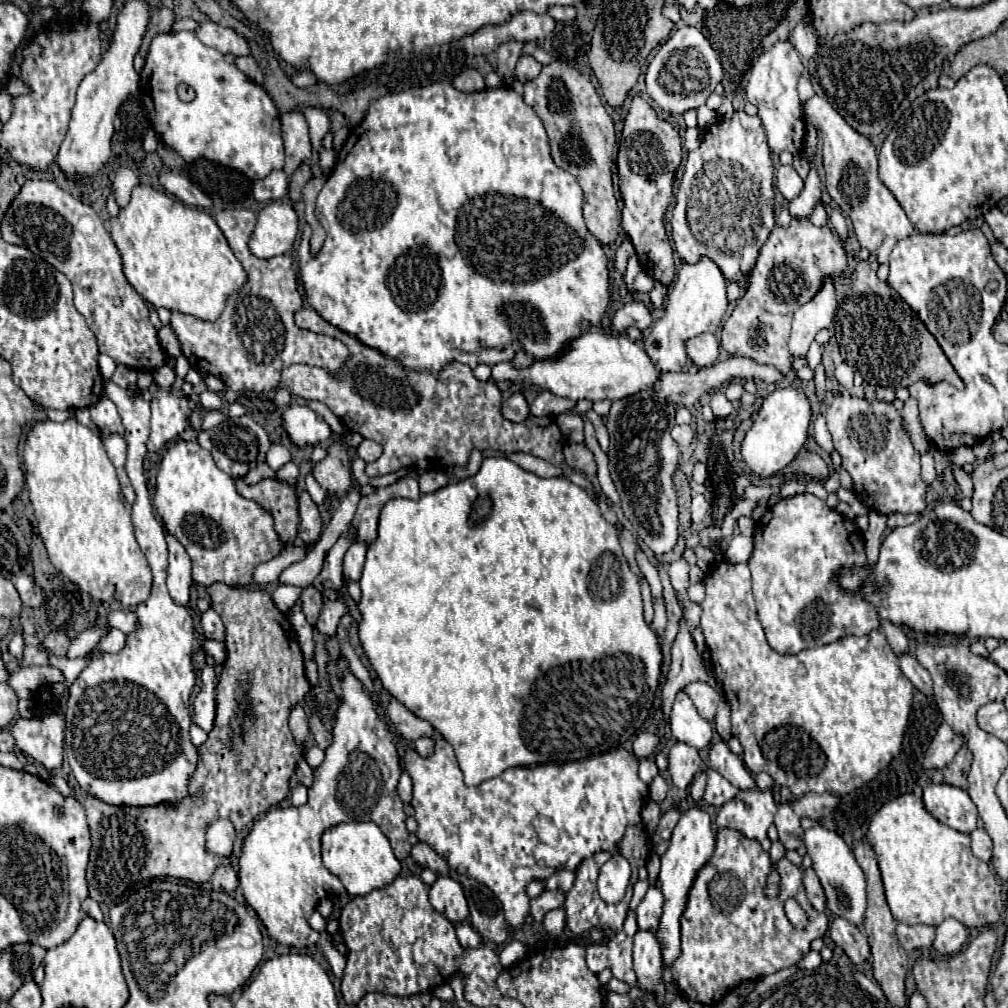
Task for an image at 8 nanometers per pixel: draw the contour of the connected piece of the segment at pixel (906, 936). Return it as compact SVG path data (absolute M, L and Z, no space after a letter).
M897 925L897 937L905 951L927 949L935 939L935 927L931 925Z

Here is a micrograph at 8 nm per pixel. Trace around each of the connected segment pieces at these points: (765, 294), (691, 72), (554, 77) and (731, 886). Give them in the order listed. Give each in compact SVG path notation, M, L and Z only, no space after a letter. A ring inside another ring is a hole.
M793 219L789 229L775 227L771 231L769 239L765 241L765 245L761 247L755 267L751 269L751 277L747 283L745 295L741 299L737 299L735 309L731 311L731 315L727 317L727 321L723 325L721 347L735 357L747 357L761 365L773 365L783 375L789 373L791 371L791 353L787 349L787 335L791 331L793 311L799 309L809 299L813 299L813 295L819 291L821 279L825 279L825 275L833 275L833 279L837 279L837 275L841 271L845 271L845 267L847 267L845 247L843 247L841 239L829 227L815 227L807 219Z
M679 27L659 49L647 69L647 93L653 101L671 115L701 107L711 91L721 83L723 67L717 51L697 27Z
M553 61L551 65L541 69L537 79L525 83L523 99L543 121L555 165L569 171L579 181L585 193L583 215L585 215L587 229L603 245L615 243L621 227L621 211L617 207L617 199L611 183L613 149L617 141L615 141L613 119L605 111L589 77L581 75L577 69L561 61Z
M723 827L717 831L715 851L711 859L697 871L695 881L687 893L685 911L681 913L681 955L675 959L671 969L673 969L673 979L685 997L705 1005L717 1003L725 991L743 981L757 981L771 973L777 973L779 969L799 963L809 953L811 941L825 935L829 923L827 915L815 911L807 901L803 887L803 871L795 867L787 857L779 859L777 869L781 873L781 893L775 899L767 899L763 887L771 871L769 853L759 845L759 841L745 837L737 829ZM789 897L795 897L809 915L809 925L805 927L805 931L797 931L785 917L783 901L787 901Z

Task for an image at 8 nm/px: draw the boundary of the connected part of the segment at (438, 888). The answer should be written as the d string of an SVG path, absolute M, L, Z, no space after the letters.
M439 877L429 889L429 901L437 913L451 923L461 923L469 915L467 899L461 885L451 877Z

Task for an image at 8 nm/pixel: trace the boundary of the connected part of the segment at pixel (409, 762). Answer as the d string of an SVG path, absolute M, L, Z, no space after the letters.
M437 739L435 741L435 753L431 757L427 757L427 759L423 759L417 751L407 751L405 757L403 757L403 767L405 767L405 771L413 779L413 799L411 799L411 805L417 811L417 823L419 823L417 837L419 837L419 841L427 843L457 873L469 875L471 879L477 879L479 883L487 885L497 895L497 899L503 903L505 921L507 921L511 931L521 931L523 923L525 923L525 917L529 915L529 897L525 893L525 887L531 881L535 881L535 879L547 879L549 875L553 875L559 869L573 869L575 871L577 865L583 859L587 859L589 855L595 855L597 851L603 851L603 849L617 853L617 843L623 839L623 833L625 833L627 825L633 825L633 823L641 821L639 811L645 805L645 801L649 799L649 787L639 779L639 775L637 775L637 763L639 761L637 761L637 757L633 753L629 753L625 749L614 749L601 755L594 755L591 759L581 759L581 761L571 761L571 763L561 763L561 765L547 763L547 765L535 765L535 767L513 767L513 769L503 771L495 779L489 779L489 781L485 781L485 783L481 783L477 787L469 787L469 785L463 783L463 773L461 773L459 765L457 765L453 747L445 739Z

